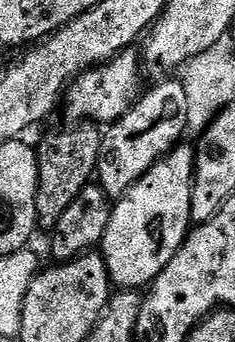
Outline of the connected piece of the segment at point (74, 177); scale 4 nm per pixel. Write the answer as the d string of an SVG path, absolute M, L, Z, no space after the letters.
M80 126L77 132L52 132L38 145L40 183L35 189L35 214L41 225L55 229L64 213L93 179L92 171L100 160L100 132L96 126Z

